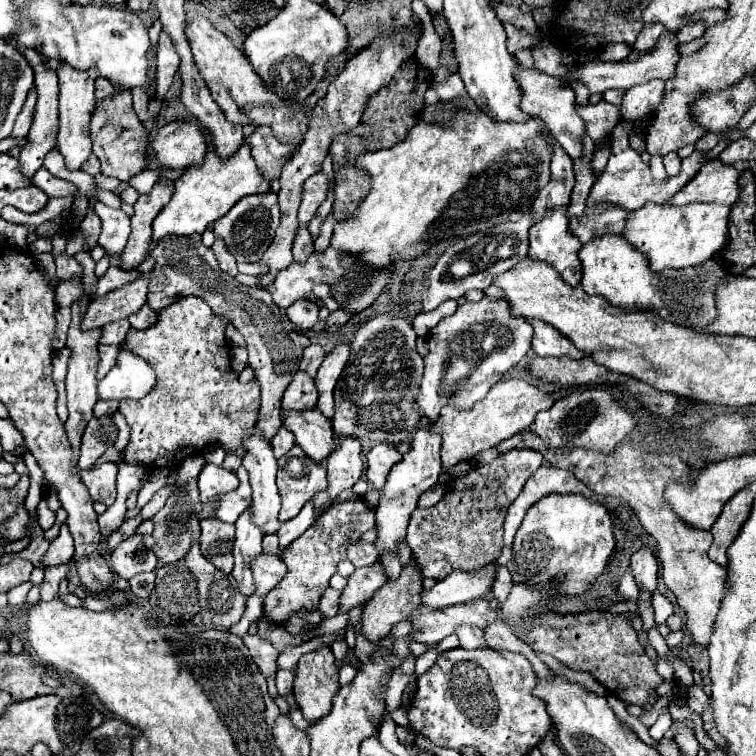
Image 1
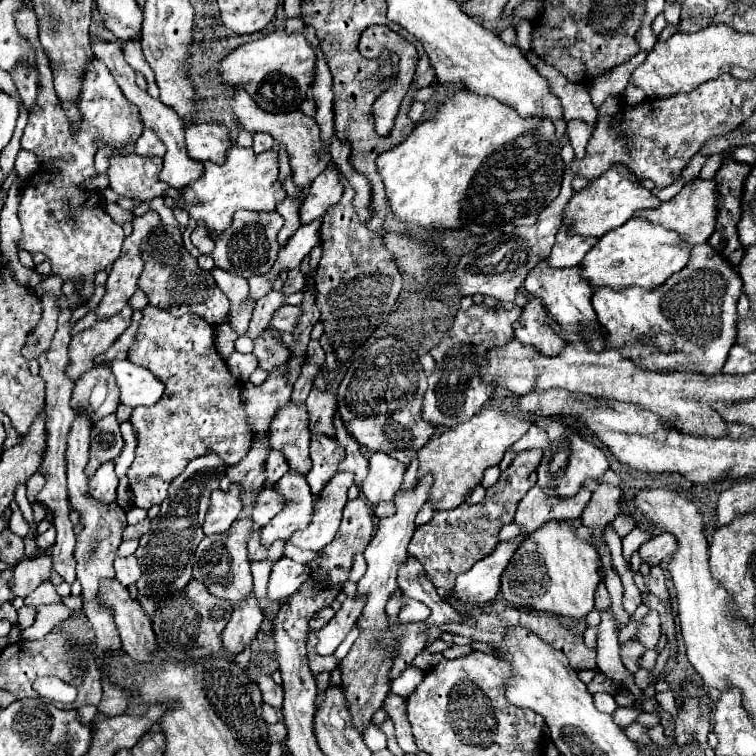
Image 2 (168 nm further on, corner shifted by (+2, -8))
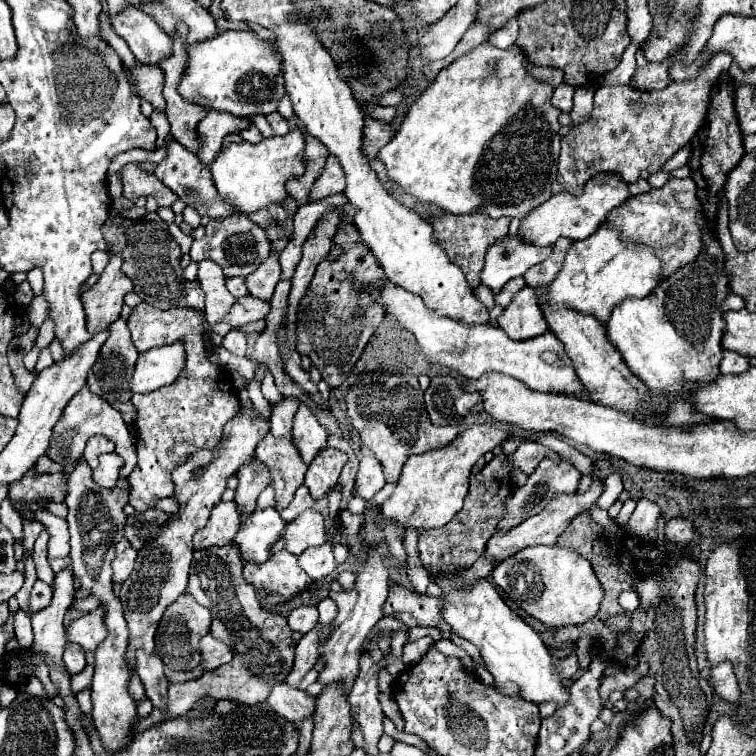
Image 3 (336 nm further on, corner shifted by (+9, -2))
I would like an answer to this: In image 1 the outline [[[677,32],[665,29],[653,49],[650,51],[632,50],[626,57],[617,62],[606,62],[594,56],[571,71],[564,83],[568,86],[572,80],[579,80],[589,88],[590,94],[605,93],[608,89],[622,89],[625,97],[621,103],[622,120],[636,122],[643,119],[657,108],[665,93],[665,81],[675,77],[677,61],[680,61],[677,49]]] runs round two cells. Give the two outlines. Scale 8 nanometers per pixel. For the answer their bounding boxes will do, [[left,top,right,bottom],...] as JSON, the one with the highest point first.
[[564,29,680,94],[620,79,665,122]]

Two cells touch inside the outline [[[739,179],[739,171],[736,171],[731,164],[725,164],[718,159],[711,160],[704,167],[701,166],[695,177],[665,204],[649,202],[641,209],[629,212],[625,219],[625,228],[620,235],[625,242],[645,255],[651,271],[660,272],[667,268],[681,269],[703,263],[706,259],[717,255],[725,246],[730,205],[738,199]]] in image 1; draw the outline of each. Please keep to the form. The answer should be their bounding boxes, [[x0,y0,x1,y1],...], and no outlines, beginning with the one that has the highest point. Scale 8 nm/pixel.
[[666,160,739,206],[620,202,730,271]]

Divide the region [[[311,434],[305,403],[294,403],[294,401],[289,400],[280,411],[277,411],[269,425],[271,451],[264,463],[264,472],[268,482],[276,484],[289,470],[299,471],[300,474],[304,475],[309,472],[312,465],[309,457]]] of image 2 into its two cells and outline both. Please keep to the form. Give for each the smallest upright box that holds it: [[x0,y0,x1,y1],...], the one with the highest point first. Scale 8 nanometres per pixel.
[[269,400,312,475],[264,450,290,484]]

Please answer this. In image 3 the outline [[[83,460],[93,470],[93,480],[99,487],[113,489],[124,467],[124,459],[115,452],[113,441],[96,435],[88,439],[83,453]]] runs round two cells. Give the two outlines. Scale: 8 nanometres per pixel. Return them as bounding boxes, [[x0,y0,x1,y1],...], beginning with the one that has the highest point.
[[83,435,115,470],[93,452,124,489]]

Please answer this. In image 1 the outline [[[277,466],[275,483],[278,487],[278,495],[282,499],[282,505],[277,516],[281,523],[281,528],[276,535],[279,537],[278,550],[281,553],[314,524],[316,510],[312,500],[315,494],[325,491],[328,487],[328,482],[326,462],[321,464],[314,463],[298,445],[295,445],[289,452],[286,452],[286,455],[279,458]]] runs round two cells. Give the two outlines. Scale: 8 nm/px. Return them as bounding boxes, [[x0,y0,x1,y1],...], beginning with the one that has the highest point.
[[276,445,328,524],[278,502,316,553]]

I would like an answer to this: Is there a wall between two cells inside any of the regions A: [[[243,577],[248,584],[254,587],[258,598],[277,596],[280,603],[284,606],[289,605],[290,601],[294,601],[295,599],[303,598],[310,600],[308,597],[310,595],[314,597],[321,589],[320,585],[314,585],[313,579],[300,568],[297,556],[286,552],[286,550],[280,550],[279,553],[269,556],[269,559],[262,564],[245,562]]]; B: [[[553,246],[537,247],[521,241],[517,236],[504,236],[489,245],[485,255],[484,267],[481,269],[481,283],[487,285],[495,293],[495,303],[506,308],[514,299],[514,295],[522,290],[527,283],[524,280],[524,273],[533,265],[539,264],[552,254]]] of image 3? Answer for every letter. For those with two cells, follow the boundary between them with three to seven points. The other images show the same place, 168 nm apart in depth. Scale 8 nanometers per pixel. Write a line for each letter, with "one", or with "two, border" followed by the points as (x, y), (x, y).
A: one
B: two, border (522, 276), (515, 276), (495, 294)

